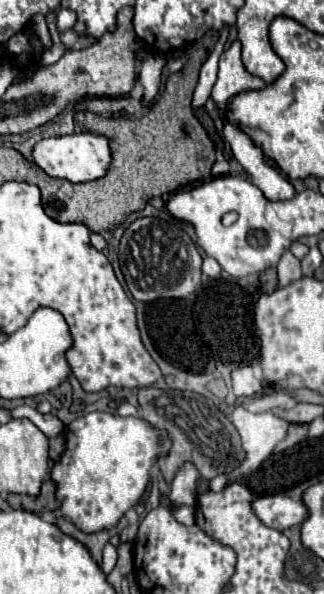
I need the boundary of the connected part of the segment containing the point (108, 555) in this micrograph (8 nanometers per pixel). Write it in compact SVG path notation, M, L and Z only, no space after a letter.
M105 544L105 548L103 548L103 564L101 564L103 572L109 574L113 570L115 562L117 562L117 548L113 544Z

